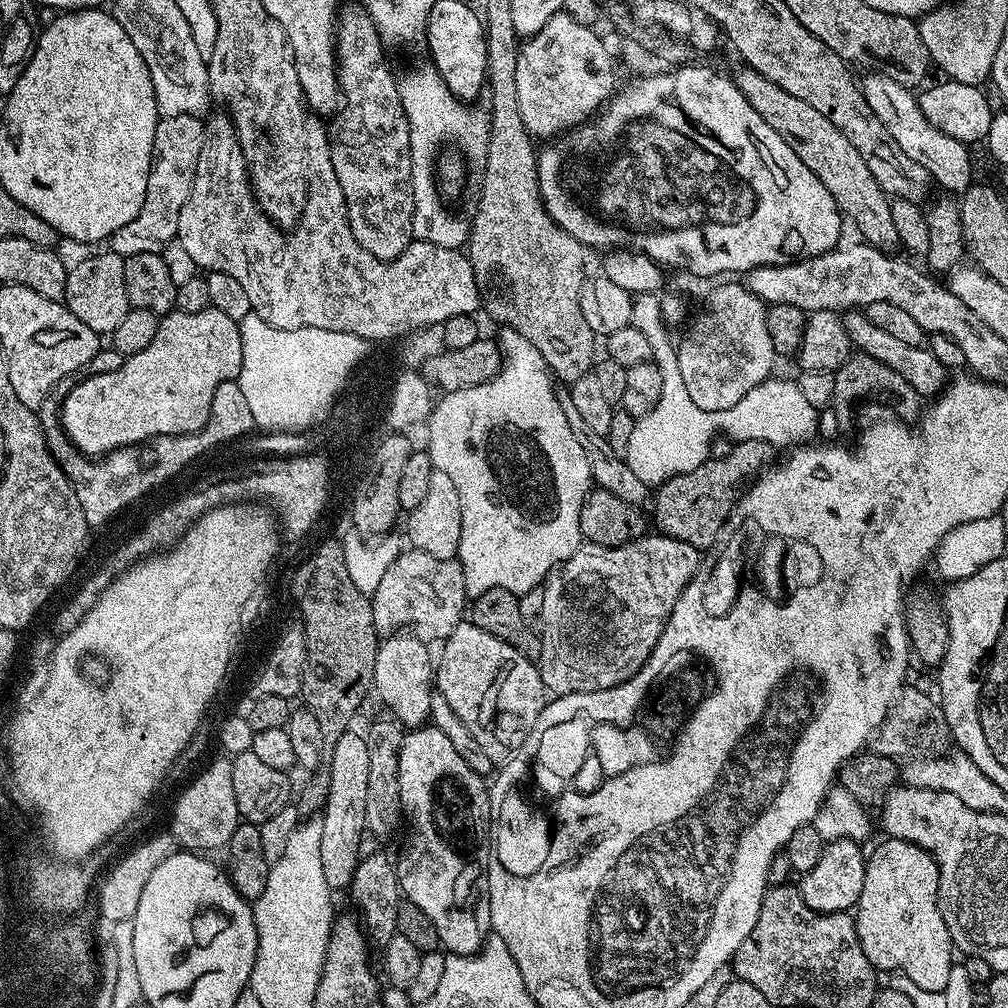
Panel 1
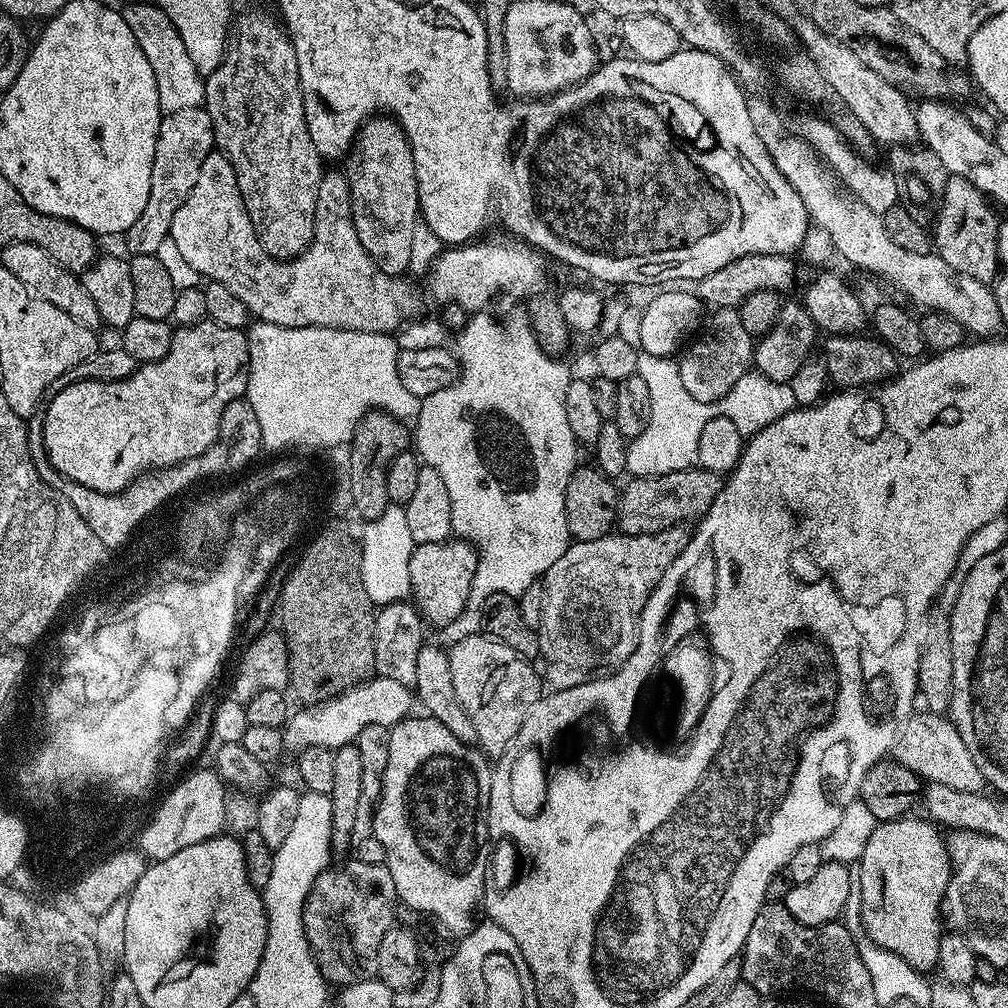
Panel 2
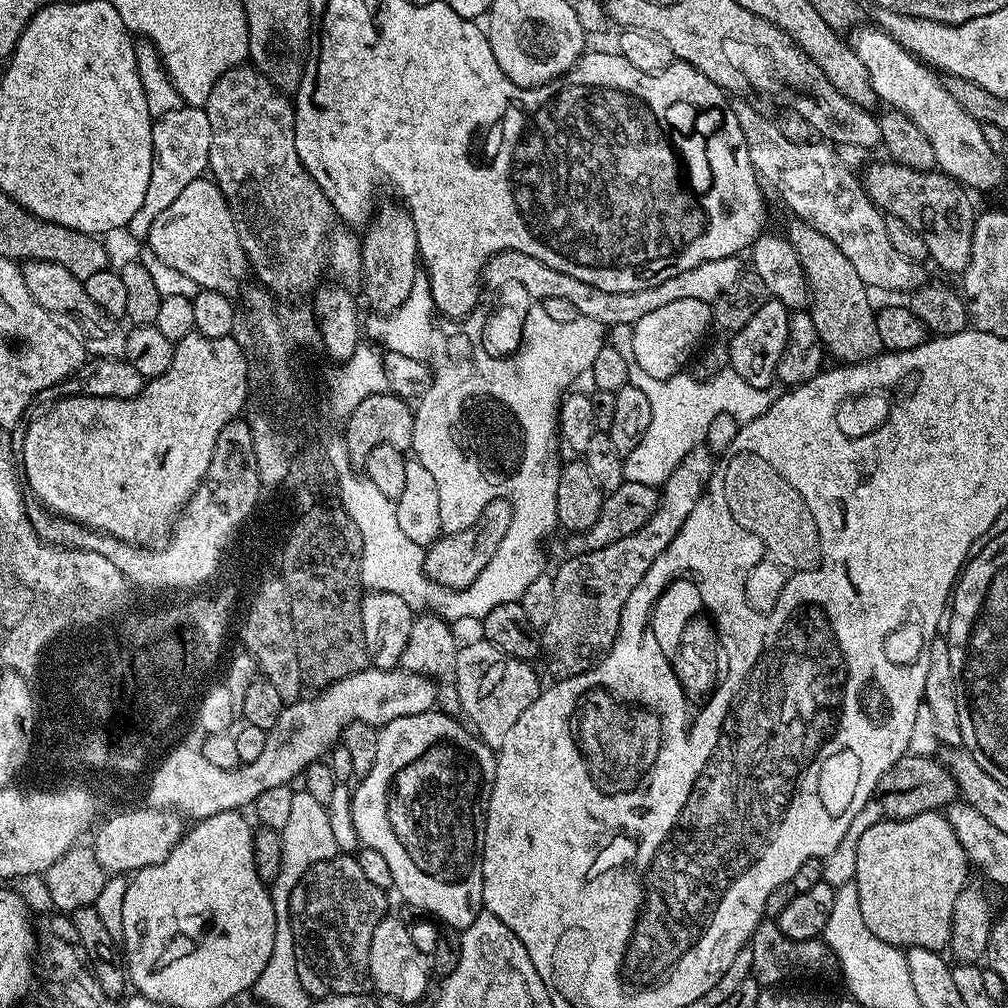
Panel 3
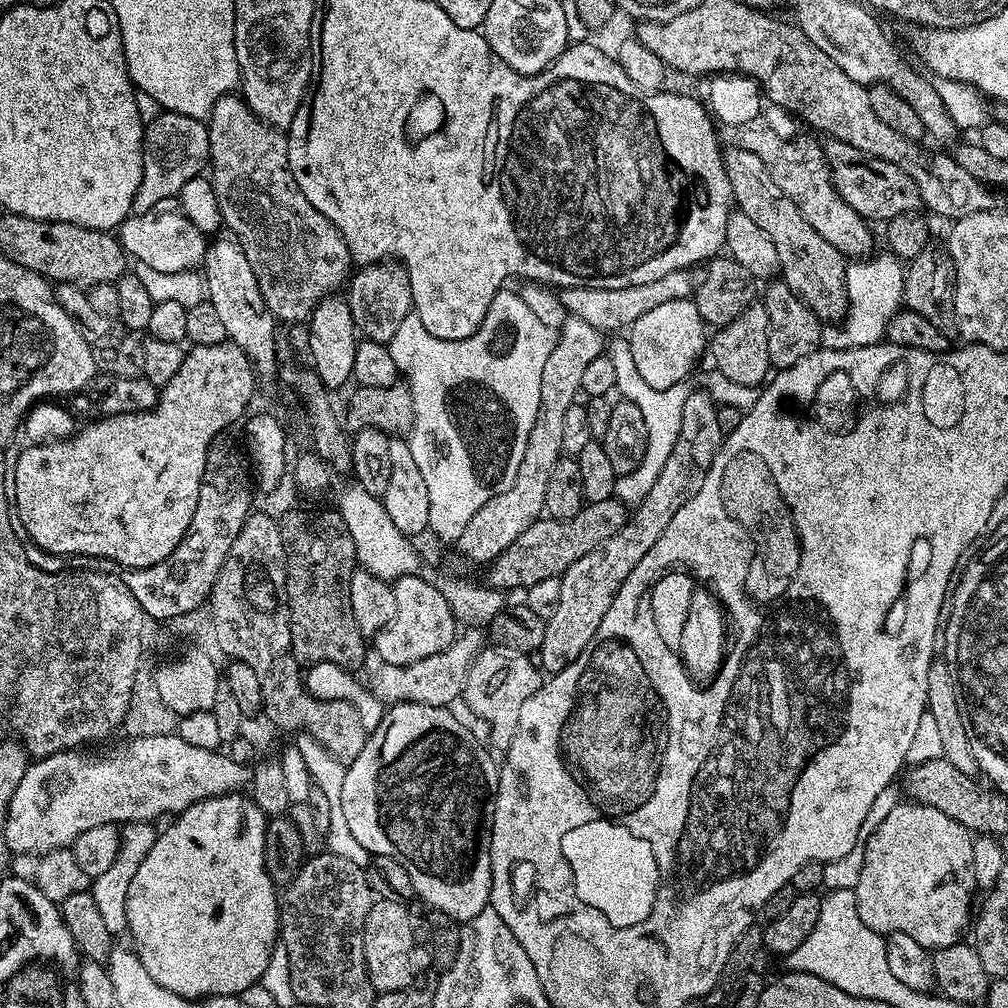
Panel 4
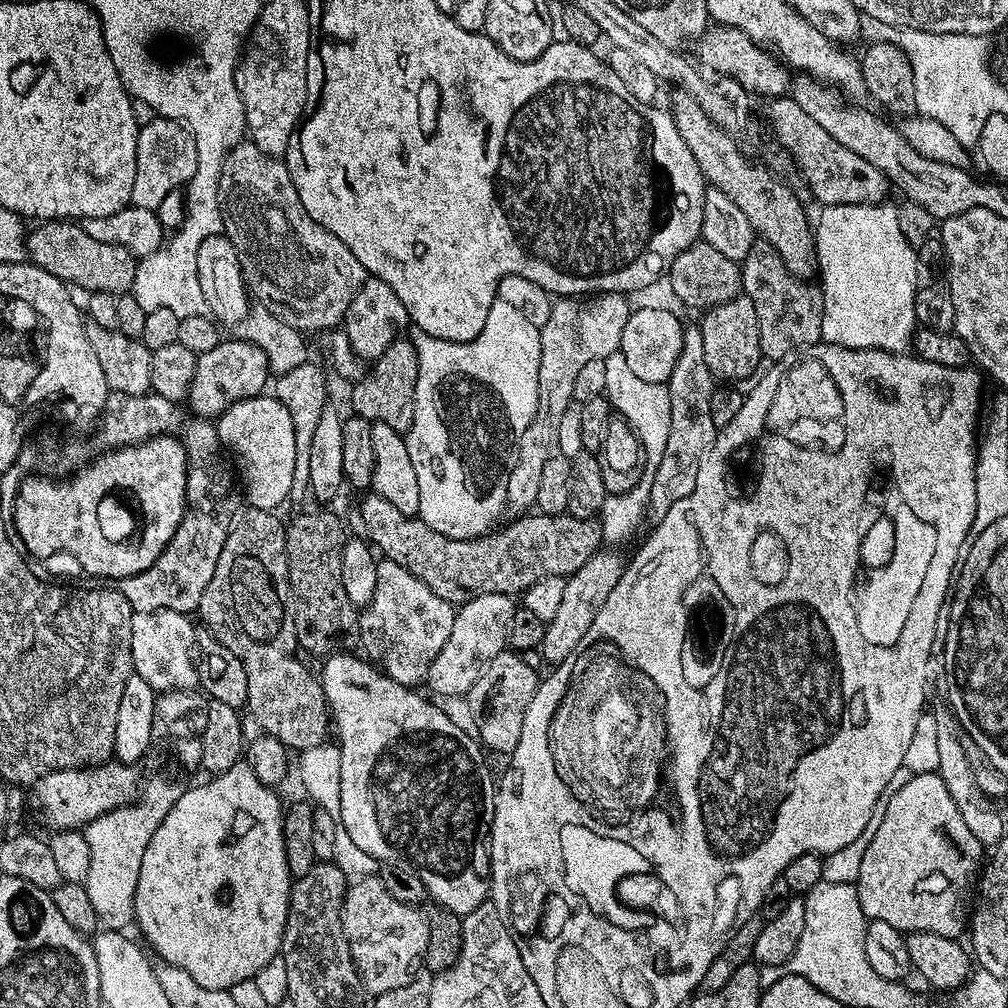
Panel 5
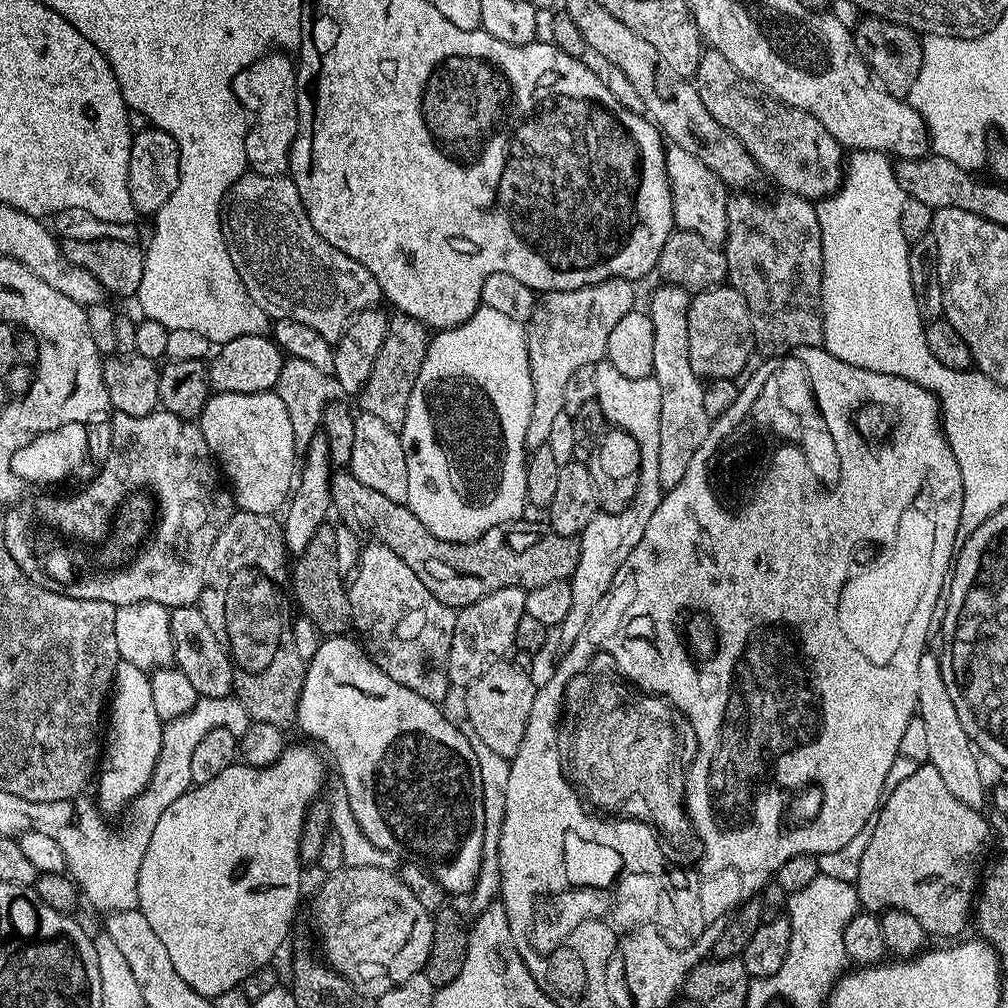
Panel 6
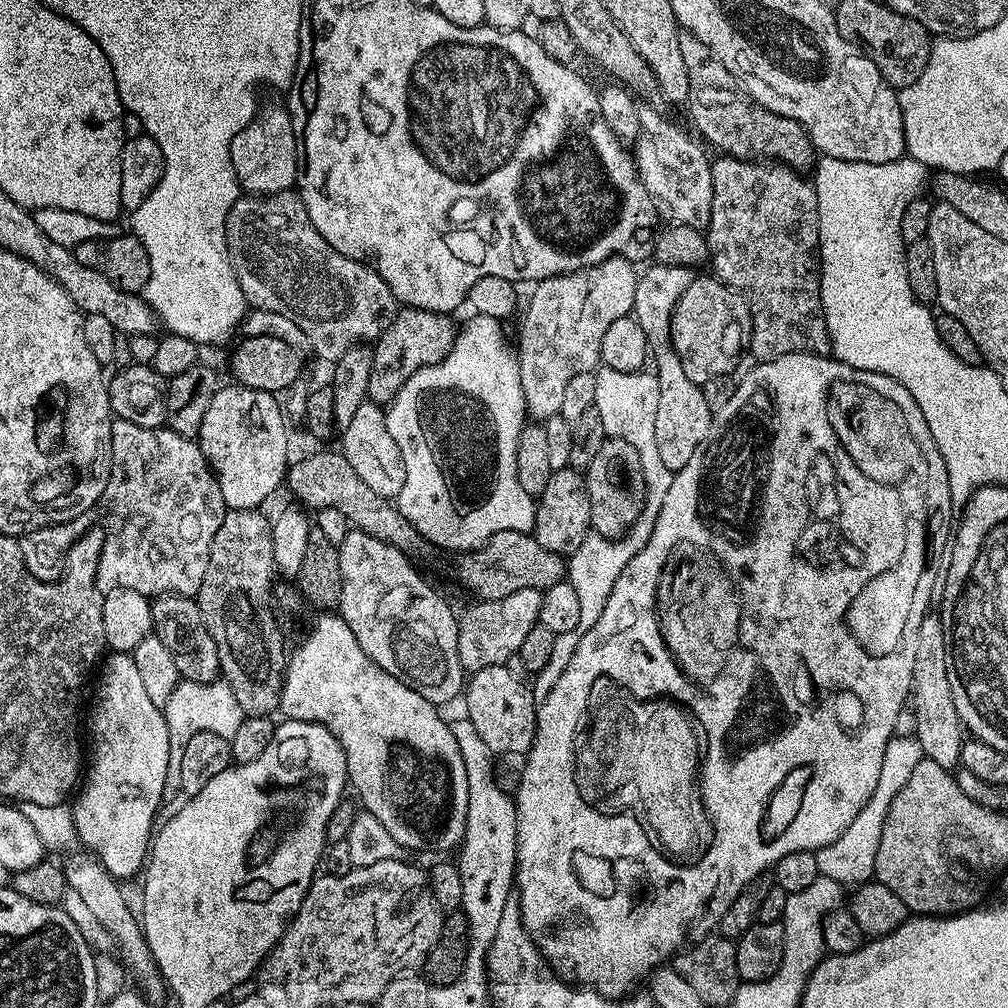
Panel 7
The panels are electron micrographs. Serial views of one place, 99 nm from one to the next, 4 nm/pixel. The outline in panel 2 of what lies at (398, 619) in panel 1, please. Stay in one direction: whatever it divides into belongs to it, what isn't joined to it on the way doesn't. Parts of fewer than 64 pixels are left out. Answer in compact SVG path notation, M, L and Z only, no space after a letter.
M449 538L442 544L418 544L413 547L410 558L411 599L429 625L452 624L463 614L472 596L472 583L480 568L479 559L477 549L467 540L459 538Z

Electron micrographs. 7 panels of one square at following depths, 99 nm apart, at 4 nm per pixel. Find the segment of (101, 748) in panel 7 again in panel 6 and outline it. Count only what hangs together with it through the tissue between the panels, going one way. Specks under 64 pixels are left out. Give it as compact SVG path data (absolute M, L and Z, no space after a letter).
M122 662L116 668L110 707L106 712L106 735L102 740L102 759L98 765L100 785L96 788L95 801L105 817L116 816L119 812L121 815L132 799L146 790L162 750L164 724L158 718L158 710L154 710L148 678L145 669L133 664Z

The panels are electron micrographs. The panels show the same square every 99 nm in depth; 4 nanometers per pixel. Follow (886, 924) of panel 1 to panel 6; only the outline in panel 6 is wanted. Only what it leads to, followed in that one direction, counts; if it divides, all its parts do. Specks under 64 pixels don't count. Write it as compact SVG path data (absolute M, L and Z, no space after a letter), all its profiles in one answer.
M921 763L914 770L914 774L906 778L906 782L902 782L883 797L874 817L870 828L870 842L866 842L866 854L862 854L855 883L861 909L876 914L881 910L897 908L918 918L929 937L959 937L959 932L967 924L969 927L970 917L974 912L974 897L978 892L978 881L985 867L984 843L988 836L990 837L990 824L980 815L977 809L958 802L958 798L950 794L946 782L942 782L942 774L938 774L932 764Z

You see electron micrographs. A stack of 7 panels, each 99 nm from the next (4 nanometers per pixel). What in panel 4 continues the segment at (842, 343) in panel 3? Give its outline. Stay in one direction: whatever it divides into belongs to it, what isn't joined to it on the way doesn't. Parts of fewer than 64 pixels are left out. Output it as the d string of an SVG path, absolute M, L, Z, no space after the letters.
M728 146L723 149L724 169L730 178L732 199L735 207L750 218L754 218L754 226L762 226L766 234L770 234L770 242L774 242L774 250L778 250L780 263L779 275L790 290L800 293L800 297L814 310L814 314L822 322L840 322L848 314L848 290L846 288L846 257L798 210L798 206L770 178L762 158L758 154L747 152L744 148Z

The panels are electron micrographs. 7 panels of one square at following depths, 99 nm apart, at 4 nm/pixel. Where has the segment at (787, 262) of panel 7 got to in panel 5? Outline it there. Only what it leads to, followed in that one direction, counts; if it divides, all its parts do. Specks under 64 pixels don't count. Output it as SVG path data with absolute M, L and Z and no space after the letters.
M765 242L753 243L750 254L746 254L746 258L740 264L740 287L743 295L748 296L750 302L754 302L754 314L758 314L758 342L761 356L775 362L784 359L791 351L796 351L800 347L821 343L824 317L824 294L821 285L809 282L805 277L795 276L786 268L786 262L782 262L774 246Z

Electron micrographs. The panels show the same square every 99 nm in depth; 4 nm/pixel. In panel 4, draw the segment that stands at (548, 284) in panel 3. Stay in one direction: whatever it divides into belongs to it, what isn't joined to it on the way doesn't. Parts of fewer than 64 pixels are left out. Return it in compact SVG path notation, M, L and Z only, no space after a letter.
M692 268L670 270L670 274L662 274L658 282L642 282L642 286L626 286L625 288L591 288L590 286L574 286L559 289L562 306L568 316L582 318L582 322L590 322L590 326L605 334L616 334L631 328L642 314L663 306L665 302L689 299L695 293L698 276Z

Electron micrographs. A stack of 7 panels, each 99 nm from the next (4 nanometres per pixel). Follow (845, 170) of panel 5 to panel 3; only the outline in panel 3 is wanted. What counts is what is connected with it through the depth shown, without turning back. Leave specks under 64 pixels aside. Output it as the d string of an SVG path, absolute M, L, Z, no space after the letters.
M883 163L870 165L865 170L864 176L862 172L862 189L868 199L872 201L872 205L889 216L902 218L902 222L906 222L906 226L910 226L910 230L918 230L918 234L922 234L922 242L926 242L926 250L931 263L936 263L944 272L963 273L965 266L970 262L972 228L976 225L978 215L977 209L972 209L972 204L968 201L969 193L957 180L953 180L951 176L945 176L939 170L919 172L905 164Z

